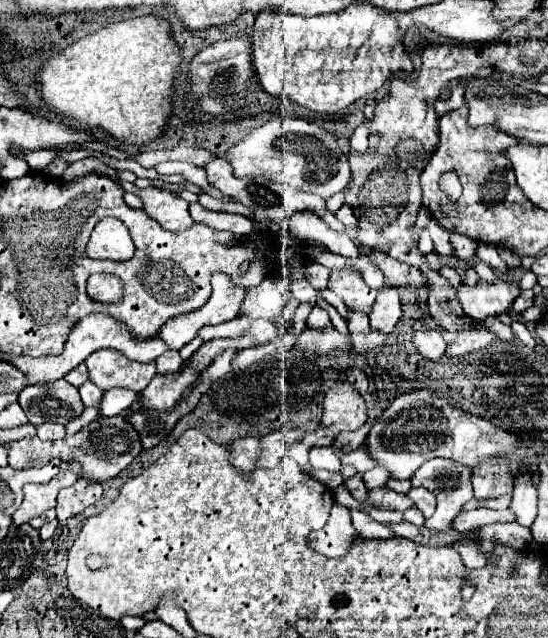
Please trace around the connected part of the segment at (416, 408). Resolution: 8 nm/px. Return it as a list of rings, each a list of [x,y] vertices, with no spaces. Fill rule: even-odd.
[[[421,389],[409,395],[401,395],[389,405],[389,409],[375,421],[373,429],[369,431],[365,449],[383,469],[389,471],[391,479],[403,481],[433,457],[461,461],[473,469],[483,457],[495,453],[493,443],[501,443],[501,427],[451,407],[445,399],[433,397],[429,391]]]

